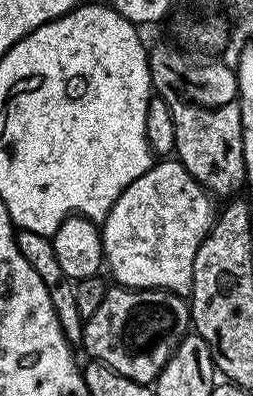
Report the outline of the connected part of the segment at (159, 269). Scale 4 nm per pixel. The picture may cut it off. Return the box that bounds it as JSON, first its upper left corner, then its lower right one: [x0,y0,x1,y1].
[102,158,217,296]

